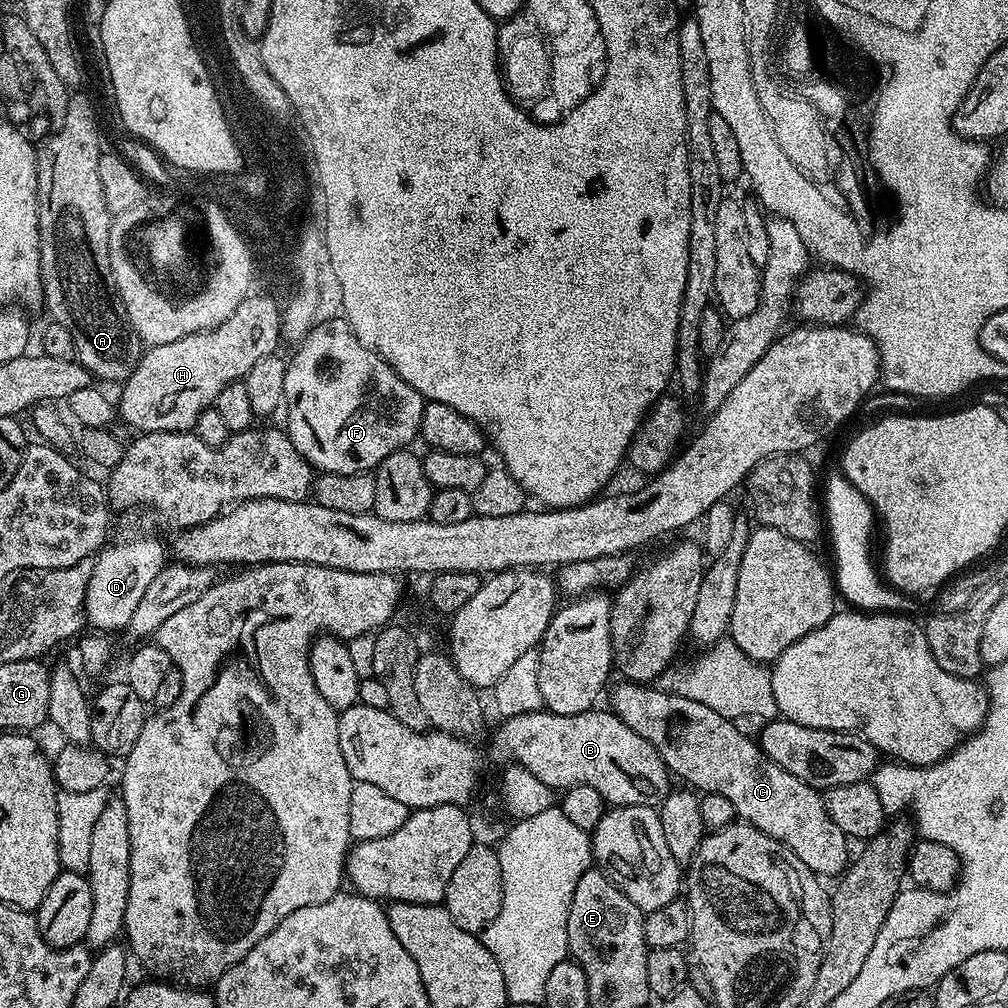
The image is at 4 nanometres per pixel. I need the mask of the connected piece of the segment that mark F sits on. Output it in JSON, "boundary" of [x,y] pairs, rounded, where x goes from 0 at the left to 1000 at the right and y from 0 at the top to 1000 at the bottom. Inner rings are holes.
{"boundary":[[[334,315],[311,324],[285,358],[284,383],[281,404],[286,405],[286,434],[292,438],[296,450],[300,450],[311,465],[318,469],[355,470],[369,468],[379,454],[404,445],[405,440],[417,432],[421,393],[411,387],[373,349],[367,348],[349,330],[344,317]]]}

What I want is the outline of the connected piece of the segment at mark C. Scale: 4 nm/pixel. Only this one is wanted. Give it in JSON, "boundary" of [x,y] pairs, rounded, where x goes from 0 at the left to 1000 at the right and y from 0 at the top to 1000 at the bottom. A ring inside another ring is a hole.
{"boundary":[[[614,677],[608,678],[607,683],[607,698],[605,698],[606,705],[611,707],[612,712],[617,716],[621,716],[621,720],[625,720],[625,724],[629,724],[629,728],[633,728],[637,732],[641,732],[641,736],[645,736],[645,740],[649,740],[649,744],[653,744],[653,748],[657,752],[657,756],[663,761],[664,767],[668,771],[671,770],[675,774],[680,774],[680,779],[686,780],[688,783],[693,784],[695,787],[701,788],[707,786],[708,788],[716,788],[716,792],[721,792],[728,800],[731,811],[739,817],[746,817],[752,823],[756,823],[764,831],[768,831],[774,837],[780,838],[784,844],[792,851],[796,851],[796,855],[800,855],[802,862],[814,871],[829,871],[840,862],[843,856],[843,845],[841,849],[841,837],[843,838],[842,830],[838,829],[835,823],[831,823],[831,819],[827,819],[827,812],[823,812],[823,808],[819,808],[819,800],[817,799],[816,789],[811,783],[806,782],[800,776],[796,776],[792,772],[788,772],[788,768],[784,768],[780,764],[776,764],[776,760],[768,757],[758,745],[754,743],[753,737],[749,733],[746,734],[740,727],[734,723],[733,717],[721,714],[716,708],[712,708],[712,704],[704,704],[704,700],[696,700],[696,696],[688,696],[688,692],[681,692],[675,690],[672,687],[651,683],[655,681],[644,681],[639,677]]]}

